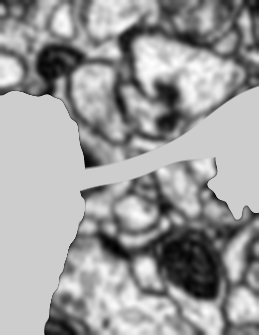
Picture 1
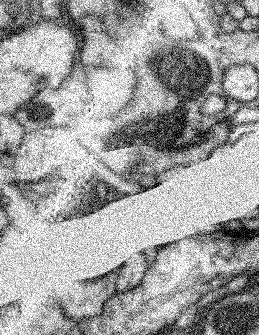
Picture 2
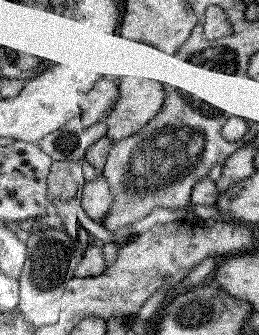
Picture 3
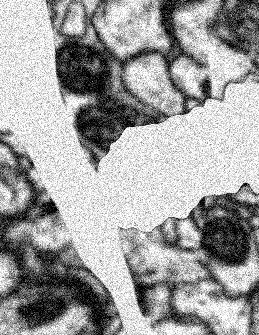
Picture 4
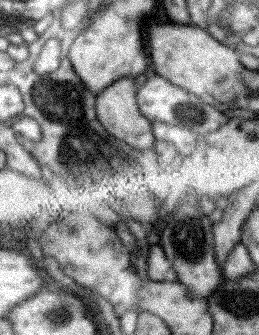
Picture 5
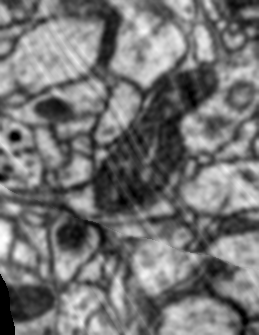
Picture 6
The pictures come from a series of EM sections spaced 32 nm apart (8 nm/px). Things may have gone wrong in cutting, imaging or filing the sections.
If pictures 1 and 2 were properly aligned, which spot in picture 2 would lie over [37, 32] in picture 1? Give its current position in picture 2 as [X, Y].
[209, 41]

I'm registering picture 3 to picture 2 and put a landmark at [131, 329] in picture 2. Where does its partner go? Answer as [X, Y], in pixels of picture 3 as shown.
[93, 310]

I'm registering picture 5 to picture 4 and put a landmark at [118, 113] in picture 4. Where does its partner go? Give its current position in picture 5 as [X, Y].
[90, 143]

